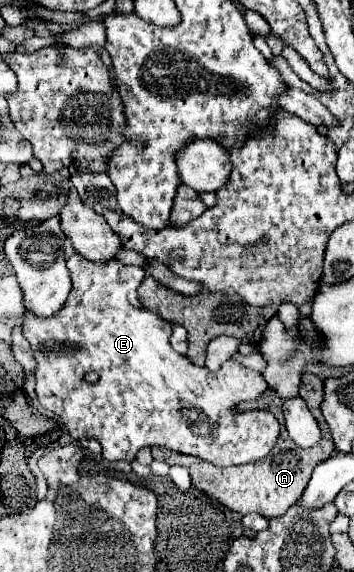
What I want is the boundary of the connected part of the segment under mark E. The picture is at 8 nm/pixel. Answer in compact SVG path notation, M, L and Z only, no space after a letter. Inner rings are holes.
M74 253L68 259L68 271L72 275L72 291L66 305L50 319L36 319L32 313L24 313L22 333L30 341L36 353L36 395L44 409L52 411L66 425L72 439L96 437L102 445L106 461L132 461L142 447L168 447L186 455L200 457L218 467L232 467L264 459L278 435L280 425L268 410L254 409L236 413L234 407L242 401L258 399L266 391L266 383L258 371L246 369L236 361L228 361L218 371L206 371L196 367L188 357L180 355L170 345L172 325L152 311L144 309L136 297L136 289L142 283L146 271L142 267L122 265L120 261L90 263L82 255ZM86 371L98 371L100 381L90 385L84 381Z

